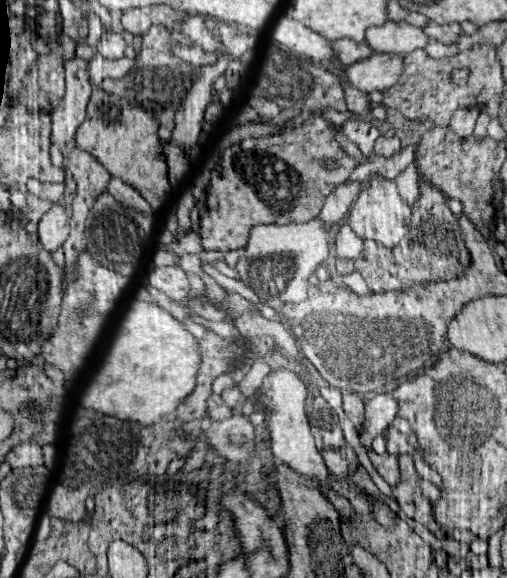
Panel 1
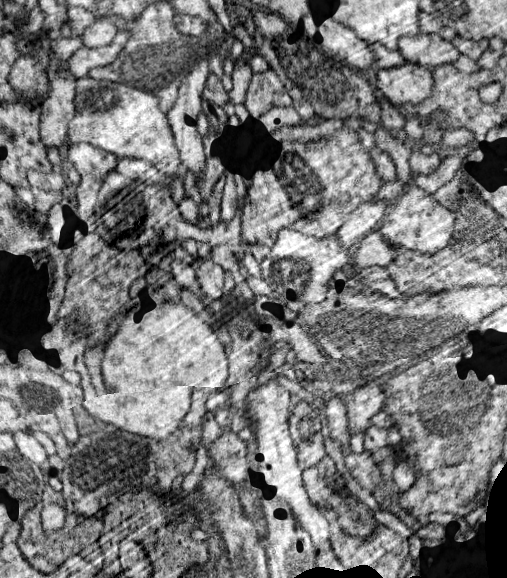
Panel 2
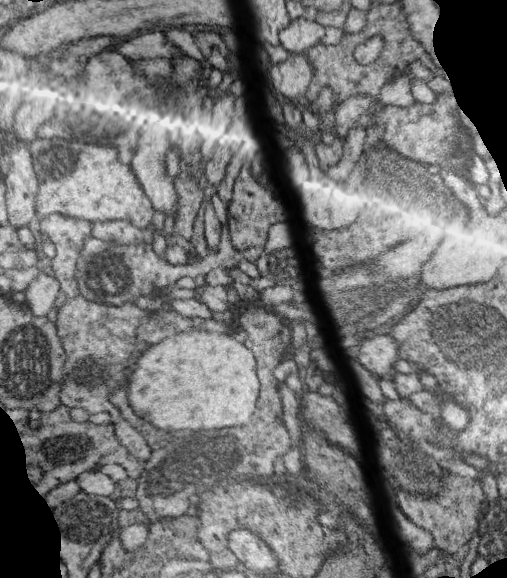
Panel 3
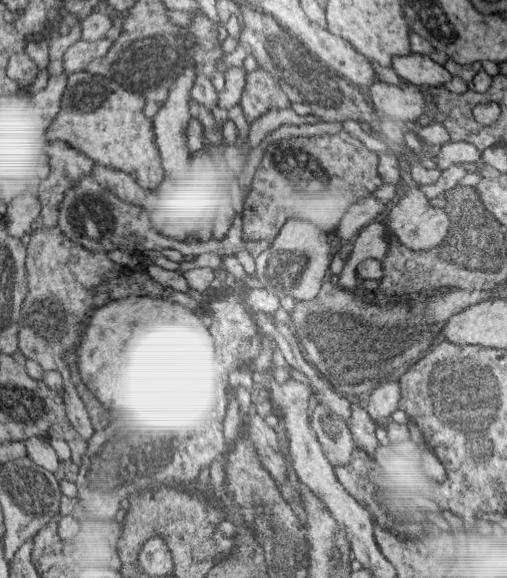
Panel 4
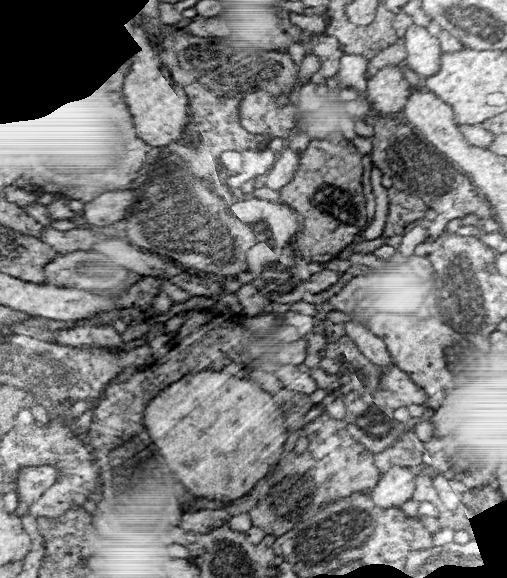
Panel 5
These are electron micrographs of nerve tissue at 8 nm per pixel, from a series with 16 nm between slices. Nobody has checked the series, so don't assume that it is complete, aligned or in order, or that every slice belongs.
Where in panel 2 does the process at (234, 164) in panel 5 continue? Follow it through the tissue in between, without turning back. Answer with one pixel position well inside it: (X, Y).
(375, 274)

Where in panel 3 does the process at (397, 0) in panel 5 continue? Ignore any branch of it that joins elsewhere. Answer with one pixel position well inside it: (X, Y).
(355, 24)

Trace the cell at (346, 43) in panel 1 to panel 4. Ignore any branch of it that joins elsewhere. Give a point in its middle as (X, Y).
(386, 75)

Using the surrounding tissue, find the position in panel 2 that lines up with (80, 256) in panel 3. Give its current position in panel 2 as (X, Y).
(103, 189)

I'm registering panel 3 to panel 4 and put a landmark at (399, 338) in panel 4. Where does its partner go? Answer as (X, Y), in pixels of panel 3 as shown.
(369, 297)

